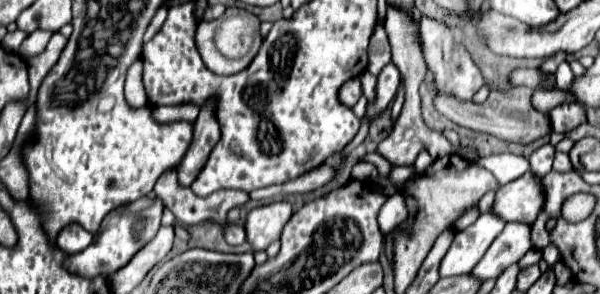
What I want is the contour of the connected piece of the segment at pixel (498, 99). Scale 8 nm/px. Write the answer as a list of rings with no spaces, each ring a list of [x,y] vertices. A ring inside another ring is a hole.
[[[517,87],[509,95],[493,91],[483,105],[475,105],[473,101],[467,105],[459,105],[459,101],[447,101],[445,97],[435,97],[435,107],[441,115],[449,117],[453,123],[463,125],[467,129],[491,133],[491,135],[497,135],[499,139],[507,139],[515,143],[531,143],[551,131],[549,117],[531,107],[531,101],[529,101],[531,93],[533,91],[529,87]]]

